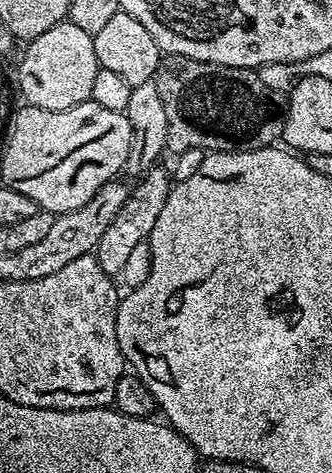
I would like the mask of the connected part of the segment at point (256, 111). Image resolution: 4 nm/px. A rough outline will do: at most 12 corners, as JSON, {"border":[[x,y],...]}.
{"border":[[164,53],[168,149],[281,140],[259,72]]}

